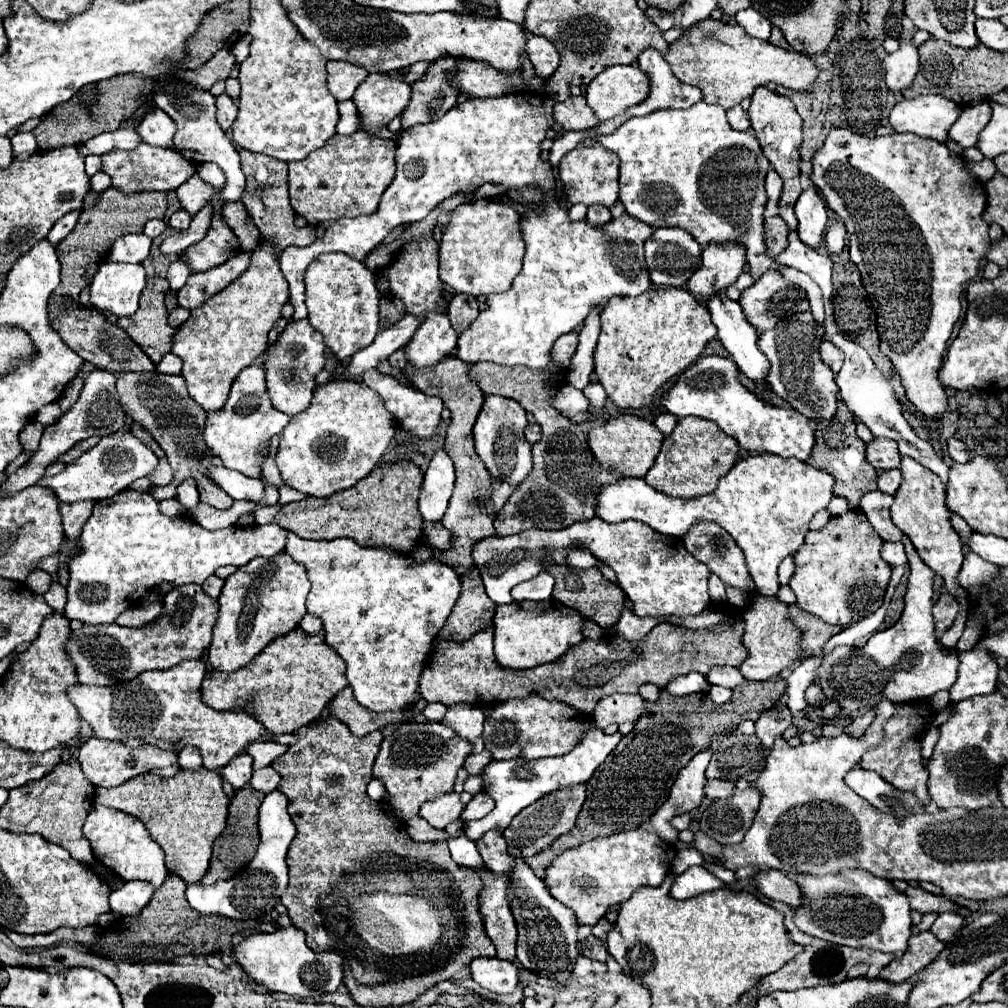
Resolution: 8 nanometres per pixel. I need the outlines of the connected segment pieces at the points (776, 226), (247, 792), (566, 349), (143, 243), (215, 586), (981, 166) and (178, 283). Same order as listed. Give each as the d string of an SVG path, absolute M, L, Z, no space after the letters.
M781 216L765 220L765 240L769 244L769 256L777 258L787 248L787 234L789 226Z
M243 786L241 790L235 792L233 800L229 802L229 818L227 818L227 826L221 832L221 836L215 840L213 844L213 856L211 856L211 864L205 872L205 876L201 878L203 886L211 886L219 880L229 880L233 878L241 868L245 868L253 856L255 856L255 848L259 844L259 828L257 828L257 814L259 814L259 806L265 794L251 790L251 786Z
M569 332L557 338L555 346L553 346L553 360L561 366L567 368L569 360L573 356L573 352L577 350L577 332Z
M127 234L121 236L111 252L109 252L109 260L113 262L131 262L131 264L139 264L149 256L151 250L151 238L145 234Z
M209 576L209 578L205 580L205 584L203 584L203 590L205 590L211 598L215 598L215 600L219 598L221 588L223 588L223 580L217 578L217 576Z
M977 162L977 164L967 164L969 166L969 172L973 176L977 176L981 182L987 182L993 178L993 174L997 172L995 164L993 162Z
M177 258L175 262L171 262L169 272L167 272L167 280L169 280L169 284L171 284L171 290L181 290L181 288L185 286L189 274L191 274L191 268L189 268L189 264L183 262L181 258Z

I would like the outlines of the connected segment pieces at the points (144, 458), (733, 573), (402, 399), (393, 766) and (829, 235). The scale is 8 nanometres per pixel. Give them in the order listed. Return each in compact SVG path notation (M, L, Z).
M123 428L117 434L101 438L101 442L95 448L81 454L75 462L67 464L61 474L51 478L45 476L37 485L51 488L61 502L69 504L79 500L105 500L115 496L123 488L129 488L137 478L149 476L157 464L159 458L141 440L137 440L129 430Z
M697 522L693 524L693 528L685 534L683 538L685 542L685 548L699 560L703 562L709 572L717 574L721 578L721 582L725 586L733 586L737 590L743 590L743 592L753 592L755 590L755 584L753 584L753 578L747 570L747 564L745 564L745 556L743 552L739 550L739 546L735 544L735 540L725 532L721 530L719 526L711 524L711 522Z
M373 370L373 372L365 372L365 376L361 376L363 382L367 382L369 388L373 388L385 408L395 416L395 420L399 422L399 426L415 436L421 436L421 438L427 438L427 436L433 436L437 426L441 421L441 412L443 411L444 404L440 398L436 396L425 396L425 394L417 394L417 388L411 388L411 386L403 386L399 380L395 380L393 376L387 376L387 374L381 374L379 370Z
M407 720L407 722L399 724L393 734L387 734L383 738L379 754L375 758L373 778L383 782L385 792L389 794L389 804L391 804L393 814L397 818L401 818L401 820L411 820L411 818L415 818L419 814L419 808L421 808L423 802L433 800L439 794L453 792L453 784L457 780L457 772L463 766L465 758L471 754L471 750L473 750L471 742L463 740L461 736L457 736L455 730L451 730L449 726L443 726L441 722L425 722L425 724L421 724L421 722Z
M837 220L825 232L825 246L827 246L829 254L841 254L845 250L845 242L847 242L845 224L841 220Z

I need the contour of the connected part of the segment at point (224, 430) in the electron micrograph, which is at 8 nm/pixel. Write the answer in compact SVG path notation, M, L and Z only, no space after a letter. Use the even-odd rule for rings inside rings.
M253 364L253 366L245 368L245 372L241 372L237 376L237 380L233 382L231 394L229 394L223 410L207 416L205 442L211 448L211 452L217 458L221 458L223 466L257 478L261 474L261 462L269 456L271 438L277 432L281 432L289 424L289 420L291 420L289 416L285 416L273 408L273 402L267 394L267 386L265 386L263 364Z

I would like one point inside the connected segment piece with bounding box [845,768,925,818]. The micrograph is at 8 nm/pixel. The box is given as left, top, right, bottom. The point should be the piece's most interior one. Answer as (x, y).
(869, 785)

